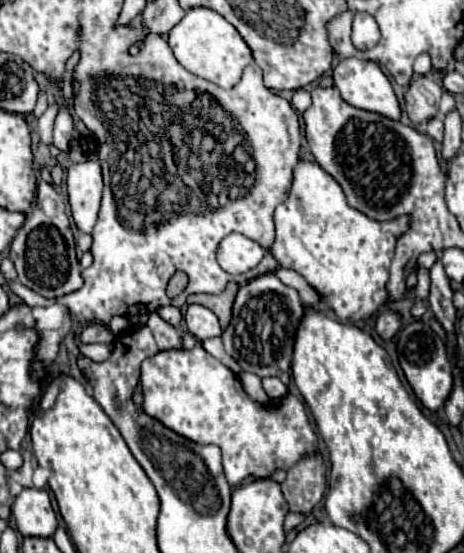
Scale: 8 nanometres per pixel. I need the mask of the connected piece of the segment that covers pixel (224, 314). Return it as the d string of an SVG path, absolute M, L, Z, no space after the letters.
M228 282L224 292L220 292L220 294L192 294L192 296L188 296L188 304L202 304L202 306L210 308L218 316L222 328L226 328L230 322L230 316L232 316L232 304L234 304L236 292L238 292L238 284Z

